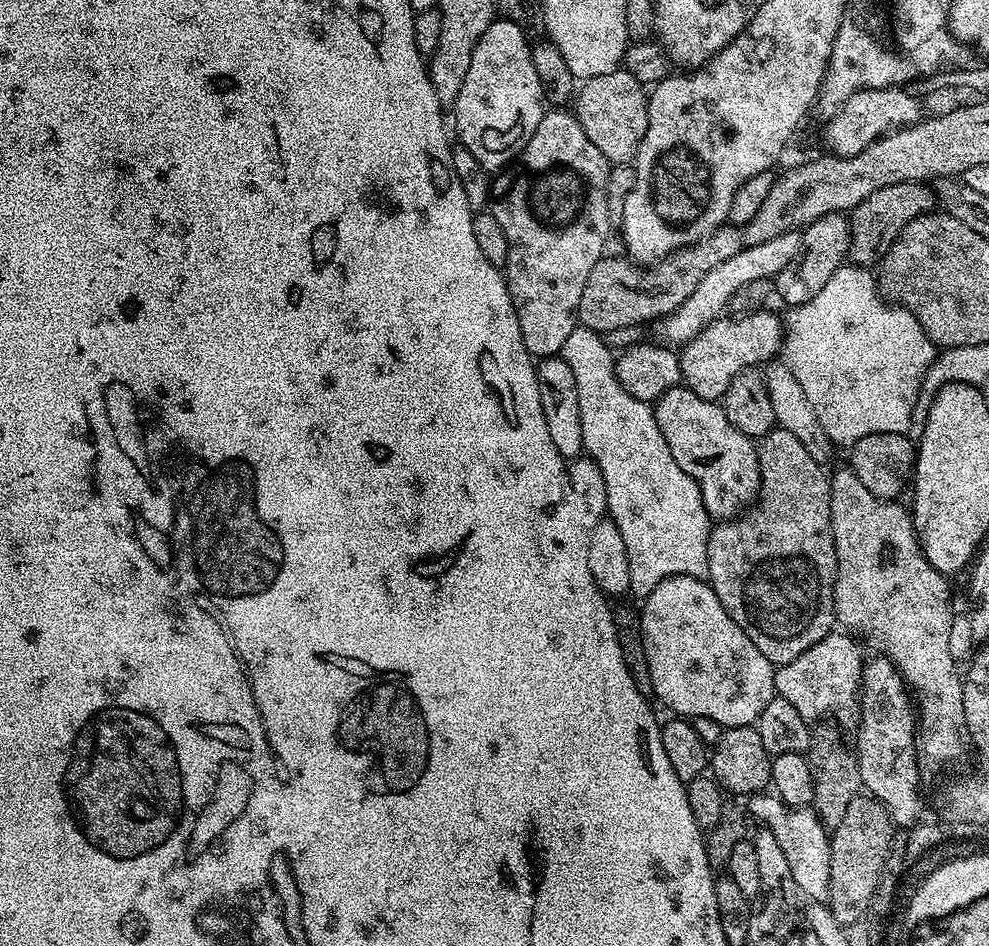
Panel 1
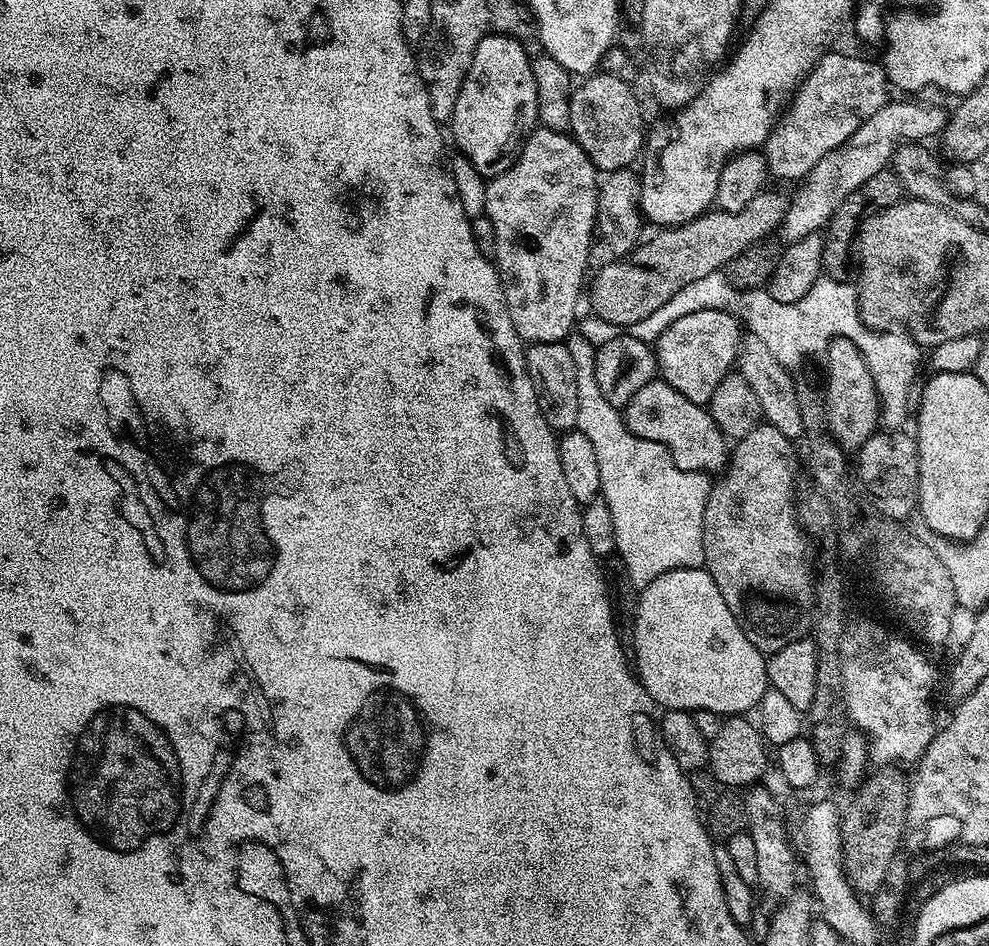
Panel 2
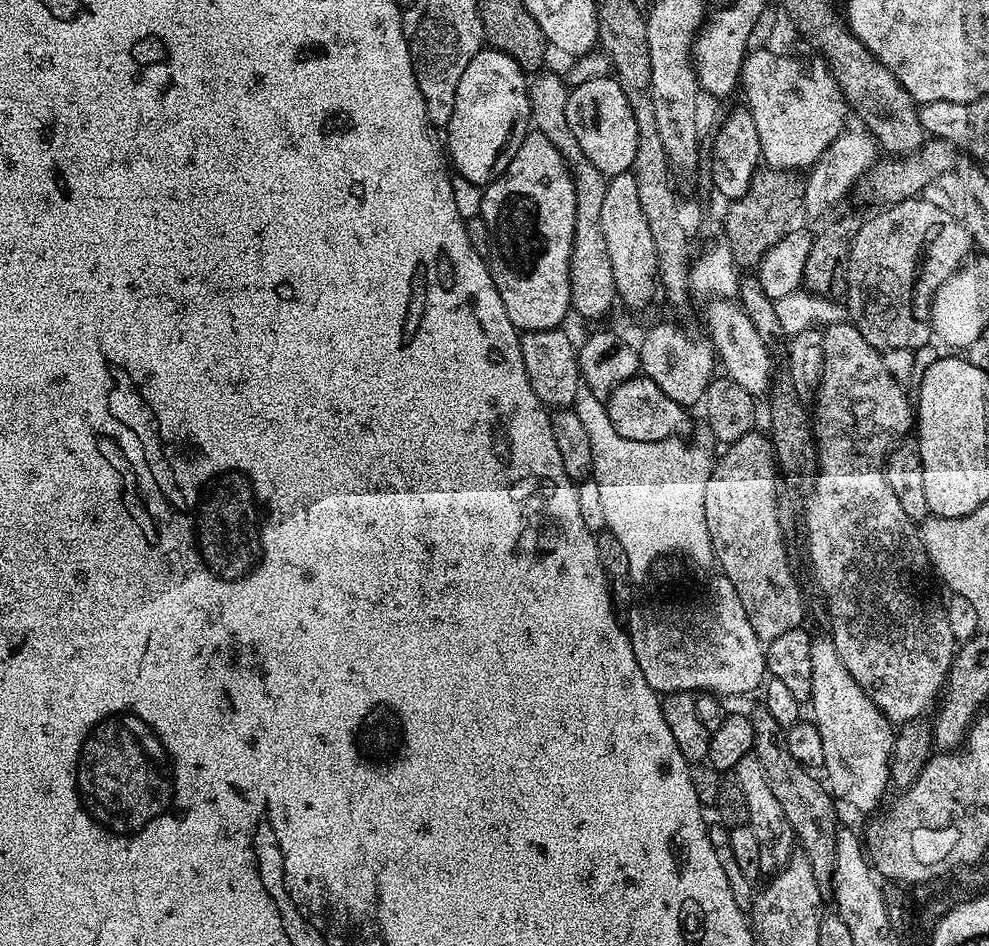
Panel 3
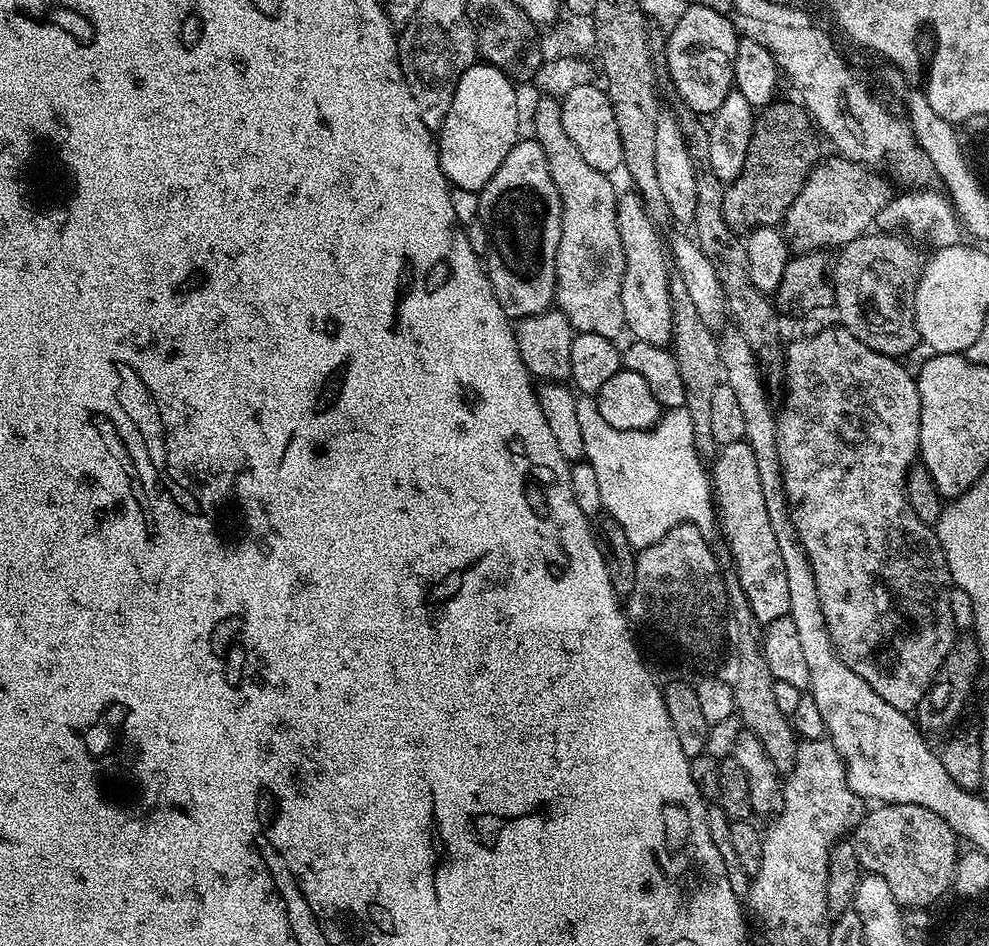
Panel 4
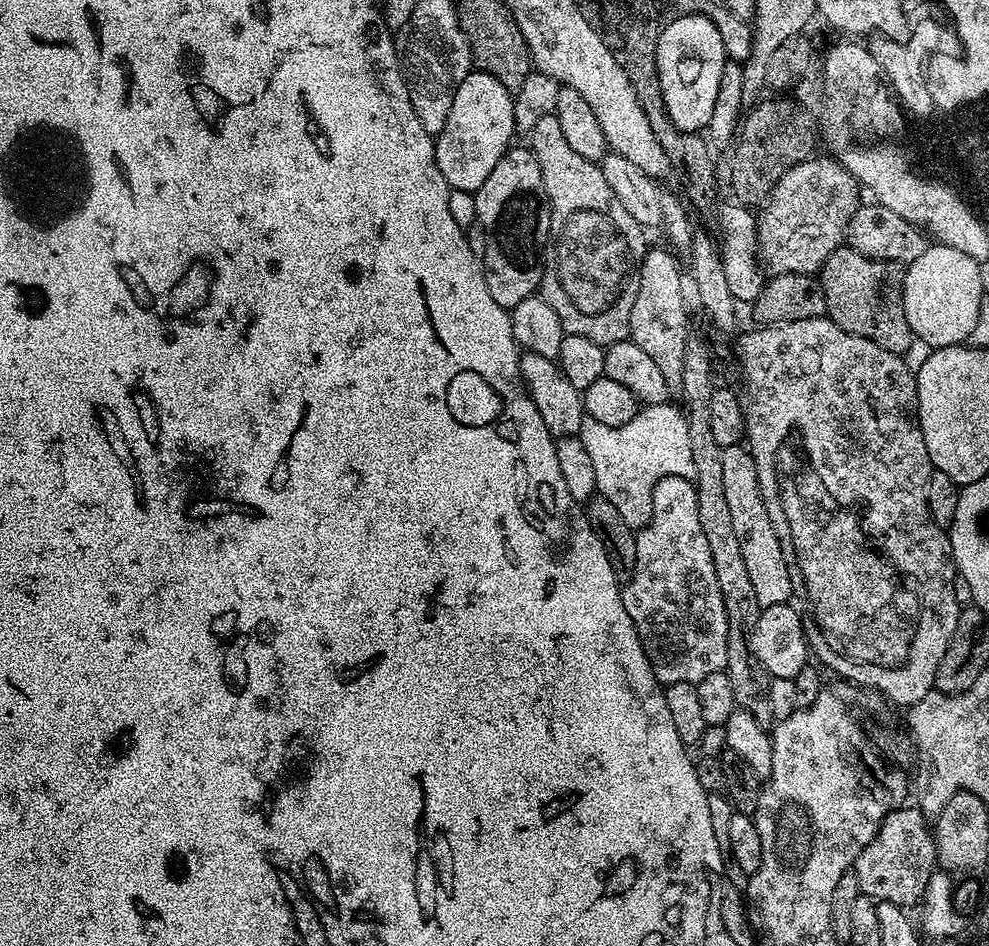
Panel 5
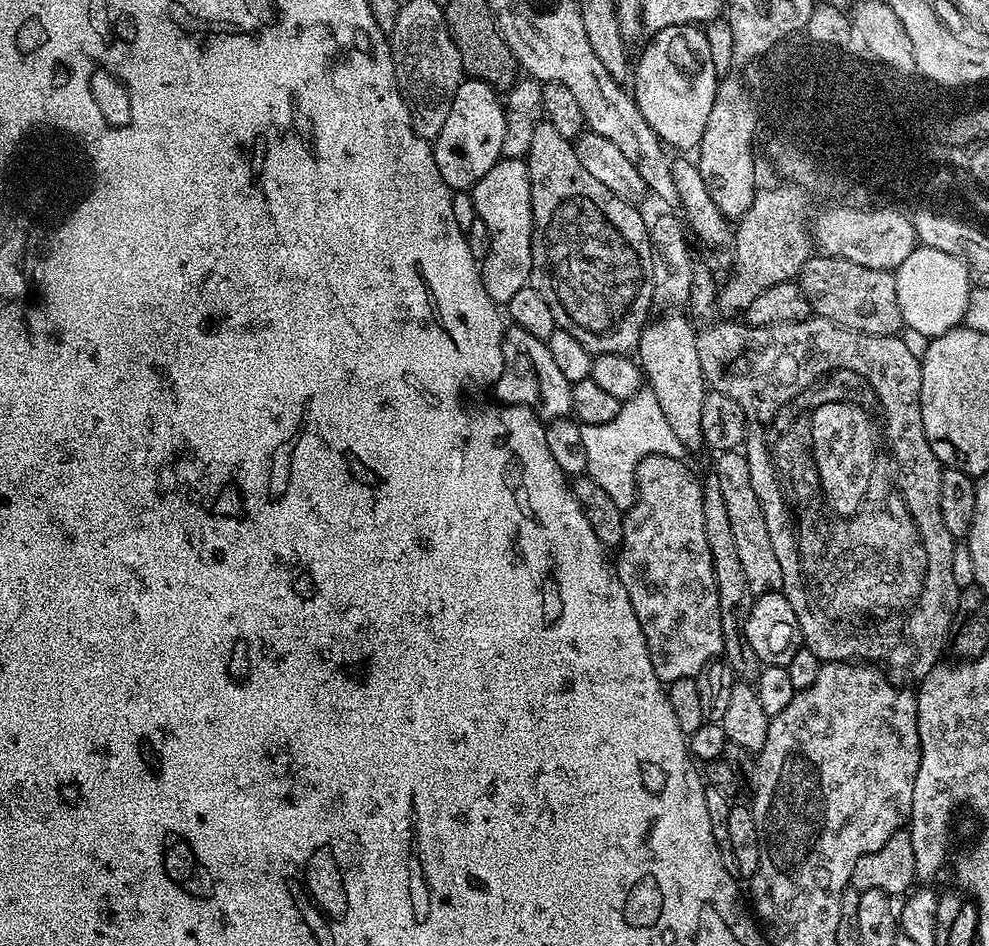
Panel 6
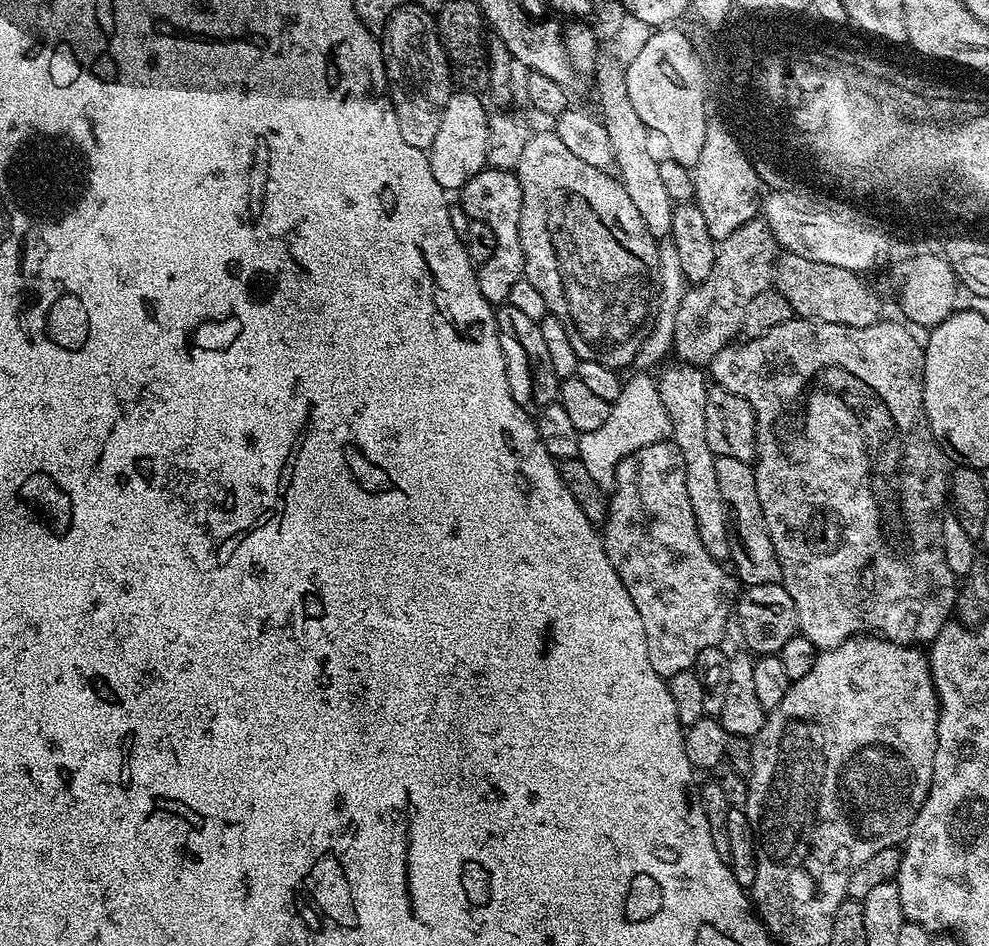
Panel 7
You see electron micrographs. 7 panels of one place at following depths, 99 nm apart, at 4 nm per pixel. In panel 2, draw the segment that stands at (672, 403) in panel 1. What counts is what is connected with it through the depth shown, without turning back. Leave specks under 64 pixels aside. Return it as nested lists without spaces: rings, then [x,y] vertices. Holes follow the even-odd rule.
[[[659,378],[646,382],[622,409],[624,424],[635,436],[658,442],[672,453],[672,461],[687,472],[723,473],[730,459],[730,444],[718,430],[714,418],[703,404],[690,402]]]

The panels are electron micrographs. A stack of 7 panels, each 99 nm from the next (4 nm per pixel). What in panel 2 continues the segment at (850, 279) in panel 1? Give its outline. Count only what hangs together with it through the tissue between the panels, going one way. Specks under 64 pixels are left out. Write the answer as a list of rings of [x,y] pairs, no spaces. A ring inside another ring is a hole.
[[[718,271],[682,286],[669,302],[654,310],[654,314],[627,325],[626,334],[652,344],[671,323],[699,310],[729,312],[751,335],[757,336],[771,352],[775,352],[778,362],[782,362],[782,366],[789,370],[796,370],[807,356],[812,356],[815,352],[823,353],[833,340],[844,336],[854,342],[854,346],[858,346],[862,358],[866,358],[866,366],[870,366],[870,374],[880,395],[881,421],[889,429],[896,430],[907,418],[908,403],[911,400],[913,403],[914,389],[917,387],[916,371],[920,368],[922,349],[903,330],[876,332],[867,328],[860,317],[856,290],[851,283],[834,280],[824,274],[814,282],[806,298],[798,298],[798,302],[787,304],[778,302],[763,287],[736,287],[723,271]]]

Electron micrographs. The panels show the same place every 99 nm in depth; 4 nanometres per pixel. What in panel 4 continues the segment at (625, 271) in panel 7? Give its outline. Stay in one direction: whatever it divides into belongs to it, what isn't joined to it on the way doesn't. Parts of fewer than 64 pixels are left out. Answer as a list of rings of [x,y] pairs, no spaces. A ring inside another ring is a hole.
[[[541,95],[540,101],[536,104],[536,109],[532,112],[532,132],[531,135],[542,146],[542,154],[546,154],[546,162],[550,162],[550,178],[554,178],[554,186],[558,186],[558,194],[562,202],[562,238],[558,242],[558,258],[556,259],[556,298],[555,307],[571,322],[576,332],[589,332],[590,334],[602,334],[609,338],[619,337],[619,332],[625,331],[624,315],[622,314],[622,282],[624,281],[624,271],[626,270],[626,254],[622,246],[620,237],[620,221],[616,214],[616,201],[618,199],[618,188],[611,184],[609,177],[605,173],[594,170],[594,166],[586,163],[586,158],[582,158],[582,153],[578,146],[574,146],[574,141],[566,135],[566,130],[562,127],[562,110],[560,109],[560,100]]]

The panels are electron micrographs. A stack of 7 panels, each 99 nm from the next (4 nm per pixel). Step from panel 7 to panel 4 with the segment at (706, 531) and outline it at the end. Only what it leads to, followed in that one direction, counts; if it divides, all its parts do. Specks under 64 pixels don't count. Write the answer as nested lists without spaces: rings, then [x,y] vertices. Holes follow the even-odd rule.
[[[621,191],[616,201],[616,214],[620,221],[620,237],[626,254],[626,270],[622,282],[622,314],[624,327],[638,340],[661,346],[671,345],[672,342],[672,307],[670,306],[670,256],[666,251],[665,241],[660,241],[661,229],[652,223],[644,207],[643,200],[635,191]]]

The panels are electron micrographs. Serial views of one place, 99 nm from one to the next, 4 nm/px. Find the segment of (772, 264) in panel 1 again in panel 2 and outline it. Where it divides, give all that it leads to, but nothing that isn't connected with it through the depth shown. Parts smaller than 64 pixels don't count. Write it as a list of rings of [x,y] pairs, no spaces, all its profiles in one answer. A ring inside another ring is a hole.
[[[916,98],[889,99],[887,104],[872,114],[846,138],[842,146],[830,150],[821,160],[803,177],[800,190],[796,197],[791,197],[788,212],[784,215],[782,233],[785,241],[791,242],[806,238],[806,234],[820,232],[827,229],[828,220],[842,206],[842,202],[862,182],[874,178],[874,174],[885,171],[889,167],[892,155],[902,144],[928,142],[931,136],[939,137],[947,128],[950,119],[947,111],[943,112],[936,104],[919,104]]]

